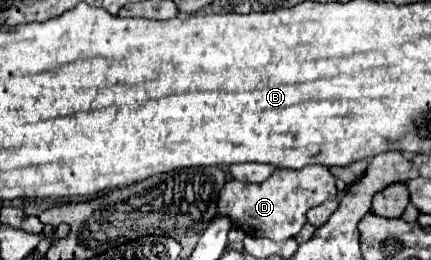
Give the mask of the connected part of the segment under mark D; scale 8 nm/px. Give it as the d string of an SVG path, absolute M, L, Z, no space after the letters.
M307 165L300 172L276 170L262 184L246 184L230 180L224 184L218 196L218 214L232 218L234 226L244 230L248 236L266 236L274 242L286 242L294 238L306 224L306 212L326 200L334 200L338 194L334 176L328 167Z

